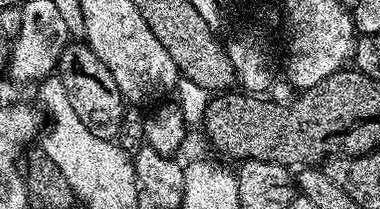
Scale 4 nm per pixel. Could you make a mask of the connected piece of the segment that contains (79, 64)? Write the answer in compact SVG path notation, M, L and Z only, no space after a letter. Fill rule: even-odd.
M69 42L60 54L58 75L66 86L66 95L74 106L79 120L91 134L105 142L120 132L120 123L124 120L125 101L118 90L118 82L114 82L114 74L106 70L106 62L94 54L94 50L84 42Z

